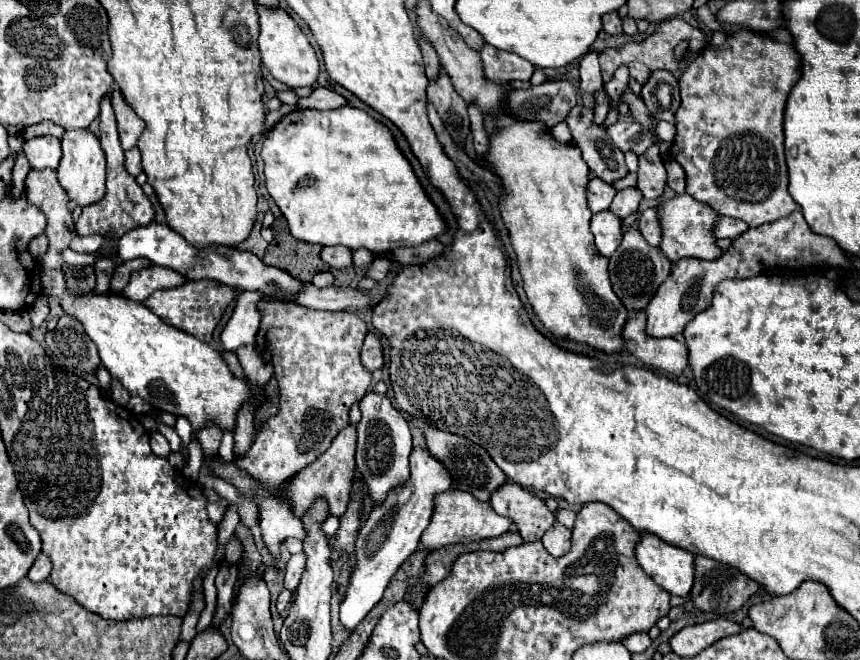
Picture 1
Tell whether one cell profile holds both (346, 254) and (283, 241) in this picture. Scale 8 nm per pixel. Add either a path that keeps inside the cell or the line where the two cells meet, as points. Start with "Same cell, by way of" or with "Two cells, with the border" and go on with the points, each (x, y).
Two cells, with the border (323, 246), (321, 258), (325, 264), (329, 265), (330, 269)

